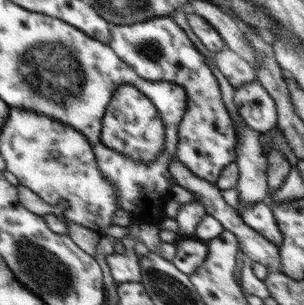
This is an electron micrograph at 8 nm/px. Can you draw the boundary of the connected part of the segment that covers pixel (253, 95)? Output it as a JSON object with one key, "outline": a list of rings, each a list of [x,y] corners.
{"outline":[[[258,81],[235,89],[234,104],[248,127],[264,134],[277,127],[277,107],[271,95]]]}

